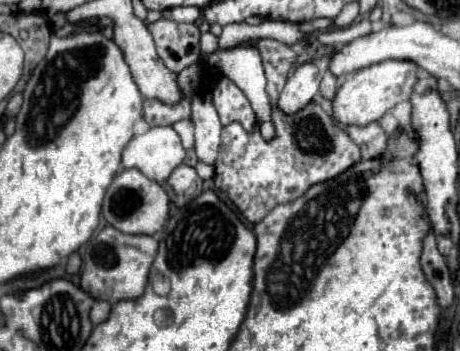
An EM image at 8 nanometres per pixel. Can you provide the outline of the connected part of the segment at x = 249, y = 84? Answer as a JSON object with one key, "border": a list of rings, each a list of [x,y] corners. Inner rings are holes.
{"border":[[[251,39],[251,41],[245,41],[237,47],[231,47],[231,49],[219,49],[213,55],[209,55],[209,65],[213,67],[213,73],[231,79],[243,91],[243,95],[249,99],[249,103],[255,111],[255,121],[259,125],[259,133],[263,135],[265,141],[273,141],[275,139],[275,125],[271,121],[273,107],[271,107],[269,95],[265,91],[265,69],[263,69],[263,61],[261,61],[261,51],[257,49],[255,43],[257,41]]]}

